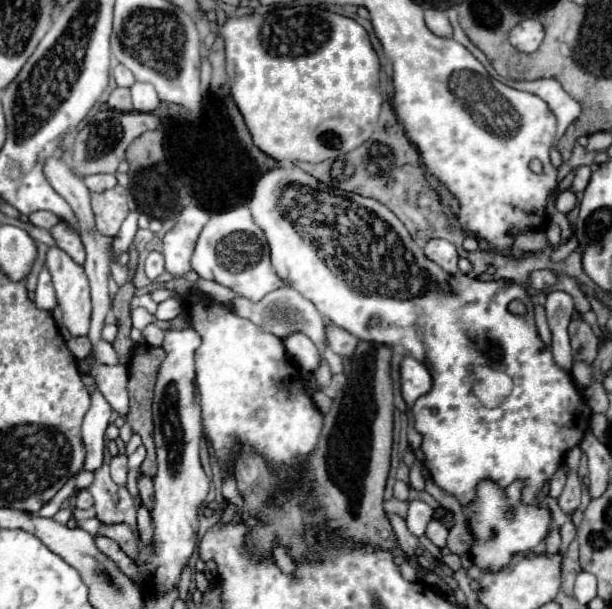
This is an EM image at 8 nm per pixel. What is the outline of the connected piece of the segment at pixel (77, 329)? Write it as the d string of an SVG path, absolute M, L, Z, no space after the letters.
M48 247L46 267L50 267L52 283L62 309L64 327L72 337L88 335L90 327L90 287L84 267L74 263L60 247Z

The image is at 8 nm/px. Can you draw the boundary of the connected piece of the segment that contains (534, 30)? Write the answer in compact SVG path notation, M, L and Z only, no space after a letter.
M528 19L528 21L522 21L520 25L516 25L510 31L508 39L510 39L510 45L516 47L518 51L534 53L544 39L544 27L536 19Z

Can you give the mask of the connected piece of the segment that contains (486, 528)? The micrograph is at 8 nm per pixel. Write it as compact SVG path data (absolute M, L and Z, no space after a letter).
M484 479L476 487L476 499L462 507L462 513L468 521L468 529L472 533L470 555L474 565L482 571L496 571L510 565L518 553L534 549L546 535L550 527L550 511L544 507L522 503L520 497L522 485L516 481L506 489L500 489L494 481Z

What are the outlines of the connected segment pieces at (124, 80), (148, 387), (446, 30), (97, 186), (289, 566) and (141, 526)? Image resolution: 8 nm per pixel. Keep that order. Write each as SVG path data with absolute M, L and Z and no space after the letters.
M118 65L118 67L114 69L114 79L116 79L118 87L132 87L132 85L136 83L136 79L132 77L132 71L126 69L124 65Z
M134 345L132 349L132 355L130 355L130 361L128 361L128 373L130 373L130 379L128 379L128 395L130 395L130 411L126 415L126 423L132 427L134 433L138 433L144 443L146 443L146 459L140 467L140 473L148 475L148 477L154 477L156 475L156 453L154 453L154 443L152 443L152 431L154 431L154 425L152 425L152 391L154 391L154 383L156 383L156 375L158 375L158 369L160 369L160 363L164 361L166 353L162 347L152 347L152 345Z
M426 9L426 11L424 11L424 17L426 17L428 29L430 29L434 35L452 37L452 25L450 25L448 17L446 17L442 11L438 11L438 9Z
M90 175L90 177L84 177L84 183L90 189L90 193L102 193L118 185L114 175Z
M276 545L276 547L274 547L274 559L276 559L276 565L278 565L284 573L288 573L288 575L294 573L294 561L290 559L290 555L286 553L286 549L284 549L282 545Z
M140 505L137 510L137 527L140 538L144 543L152 541L152 524L150 512L144 505Z

